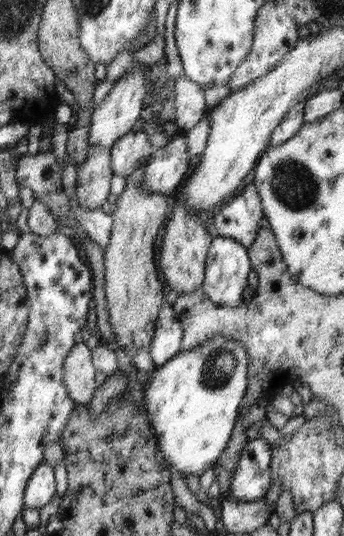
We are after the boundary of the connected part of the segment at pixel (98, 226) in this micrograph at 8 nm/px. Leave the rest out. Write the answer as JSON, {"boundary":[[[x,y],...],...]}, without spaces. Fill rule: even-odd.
{"boundary":[[[75,193],[68,196],[68,198],[71,209],[75,211],[75,216],[83,227],[85,234],[88,234],[105,251],[112,232],[113,216],[111,216],[111,213],[105,213],[102,208],[91,208],[91,210],[83,208],[79,204]]]}

